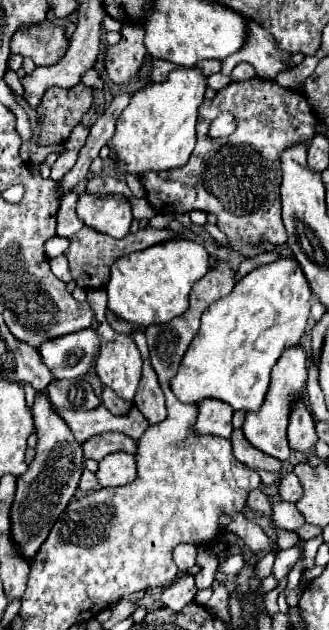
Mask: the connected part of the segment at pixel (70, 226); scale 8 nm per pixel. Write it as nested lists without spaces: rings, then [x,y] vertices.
[[[70,191],[62,197],[58,213],[56,213],[56,217],[58,217],[56,235],[58,237],[70,237],[72,233],[78,233],[84,227],[84,223],[76,215],[76,201],[78,201],[78,195],[74,191]]]

